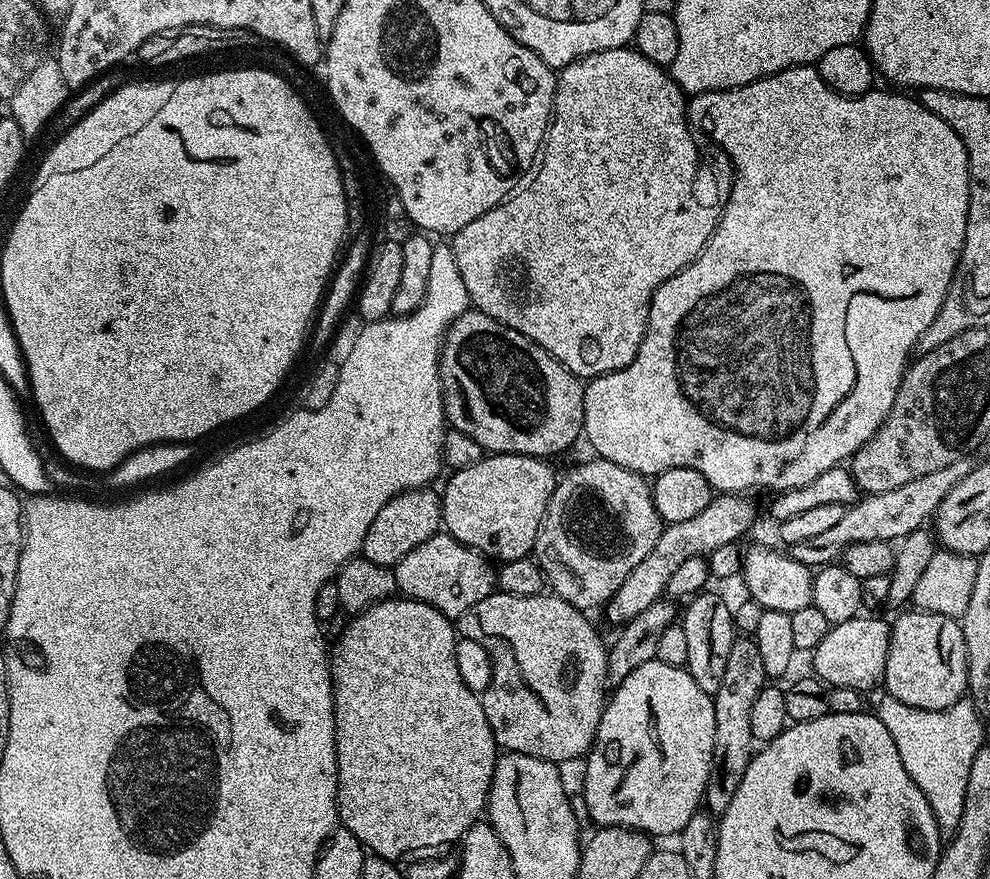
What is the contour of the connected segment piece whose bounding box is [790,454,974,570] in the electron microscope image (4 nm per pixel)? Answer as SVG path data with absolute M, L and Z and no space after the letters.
M965 454L950 466L942 466L942 470L934 470L934 474L922 474L922 478L914 478L914 482L906 482L906 486L898 486L898 490L886 490L861 495L854 504L845 507L842 518L831 528L819 532L817 536L806 538L806 542L791 545L790 555L807 568L819 570L826 564L841 559L842 553L849 544L858 542L898 542L906 534L925 527L935 517L938 506L966 474L974 467L971 455Z

